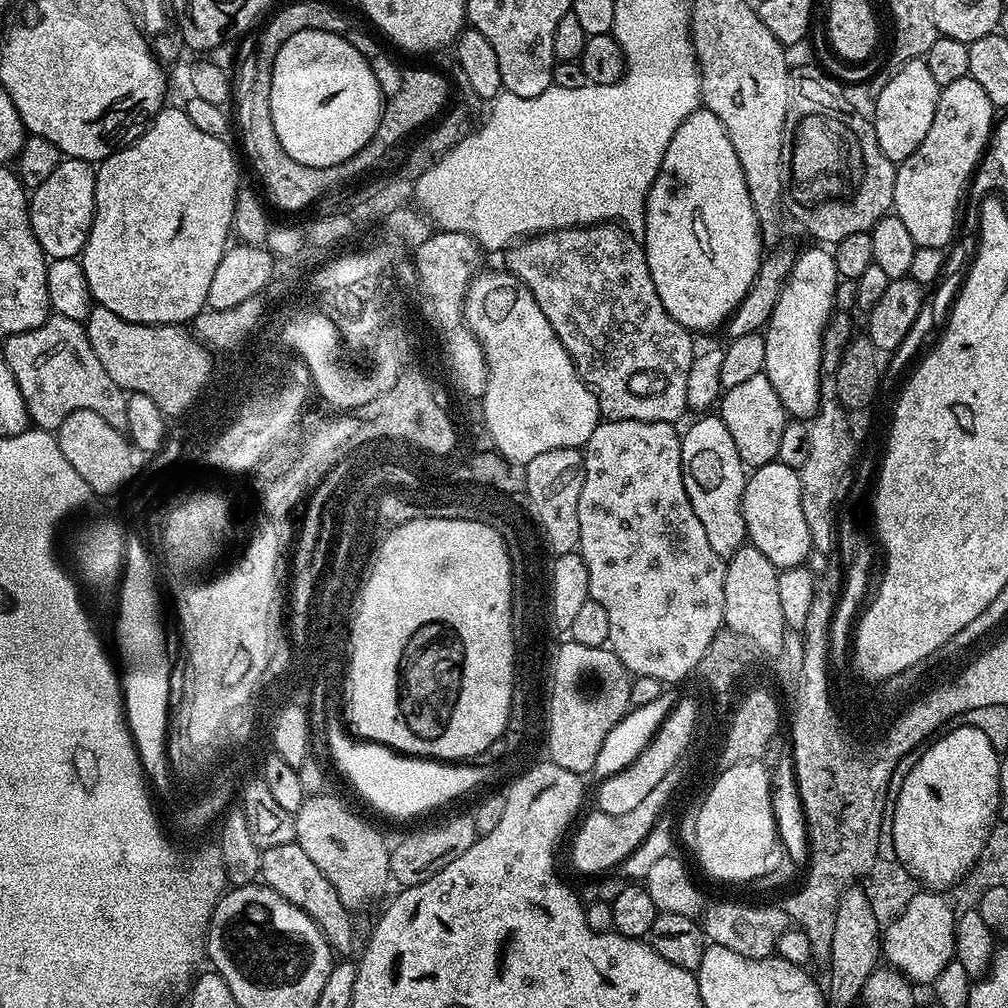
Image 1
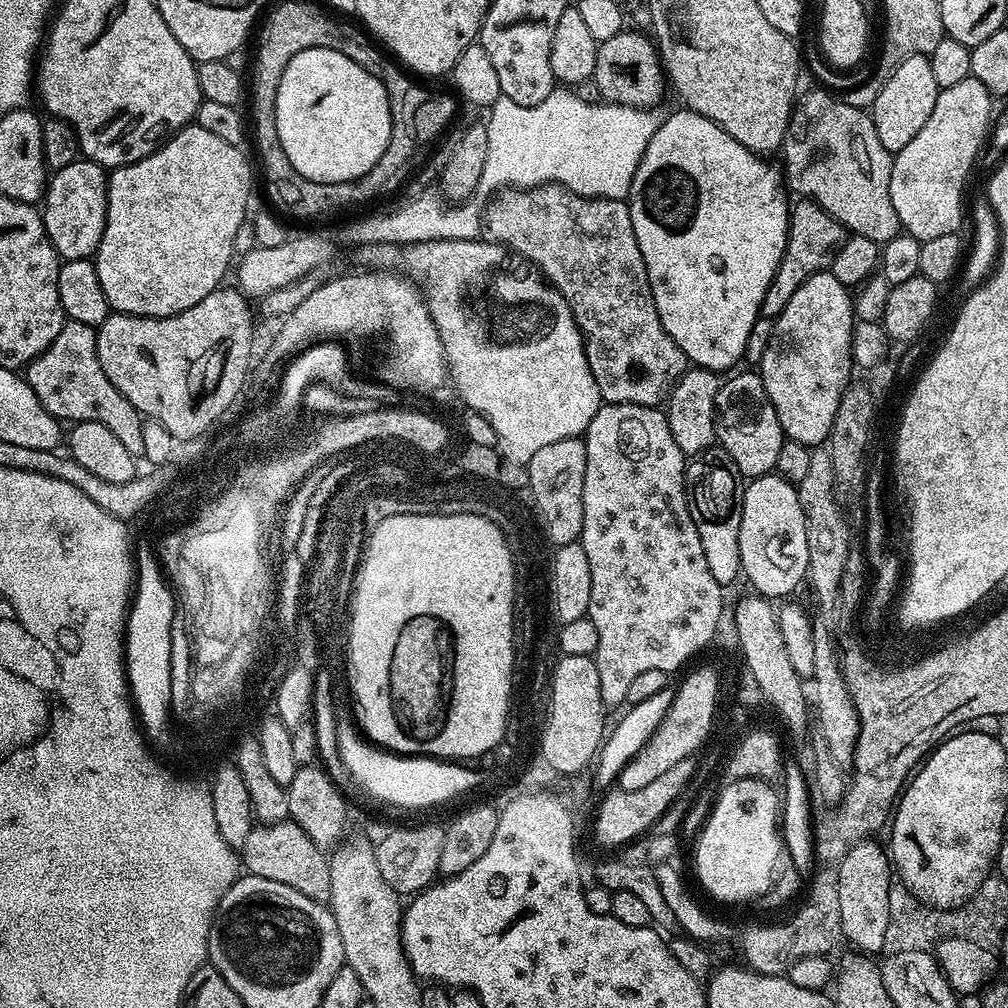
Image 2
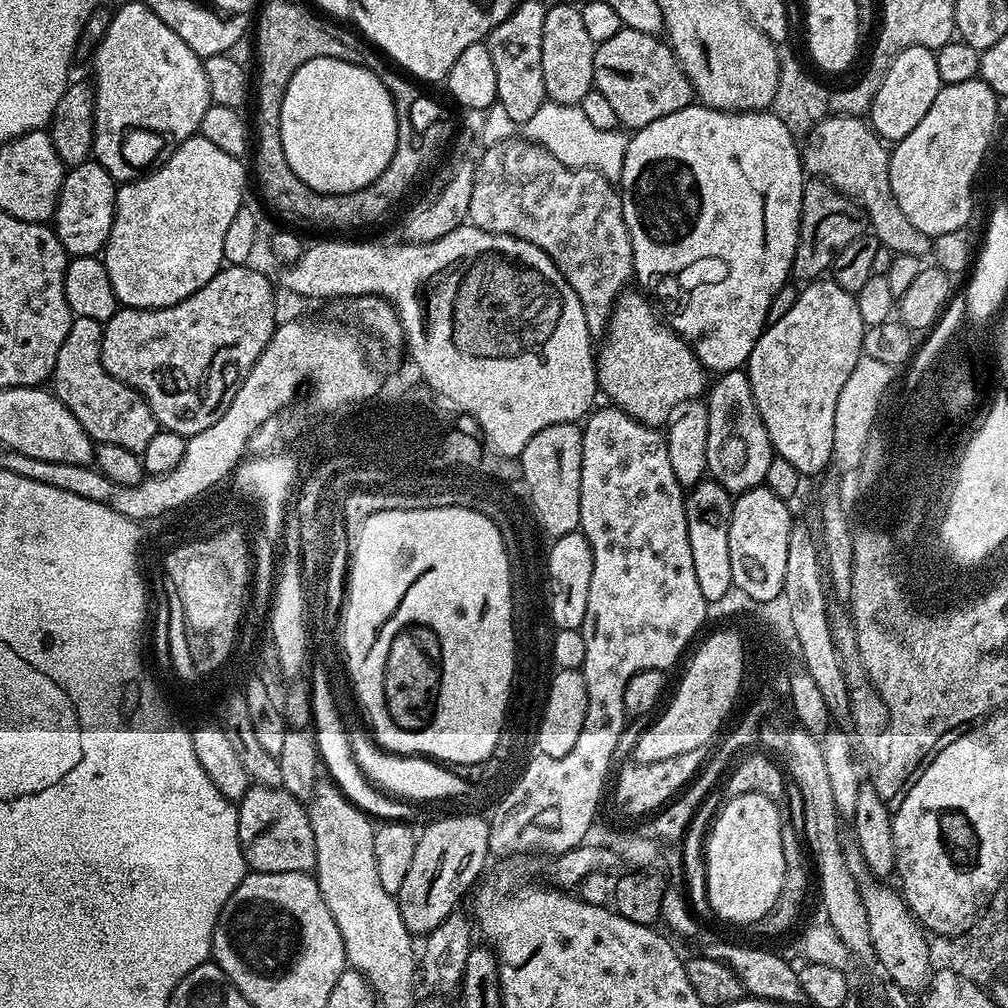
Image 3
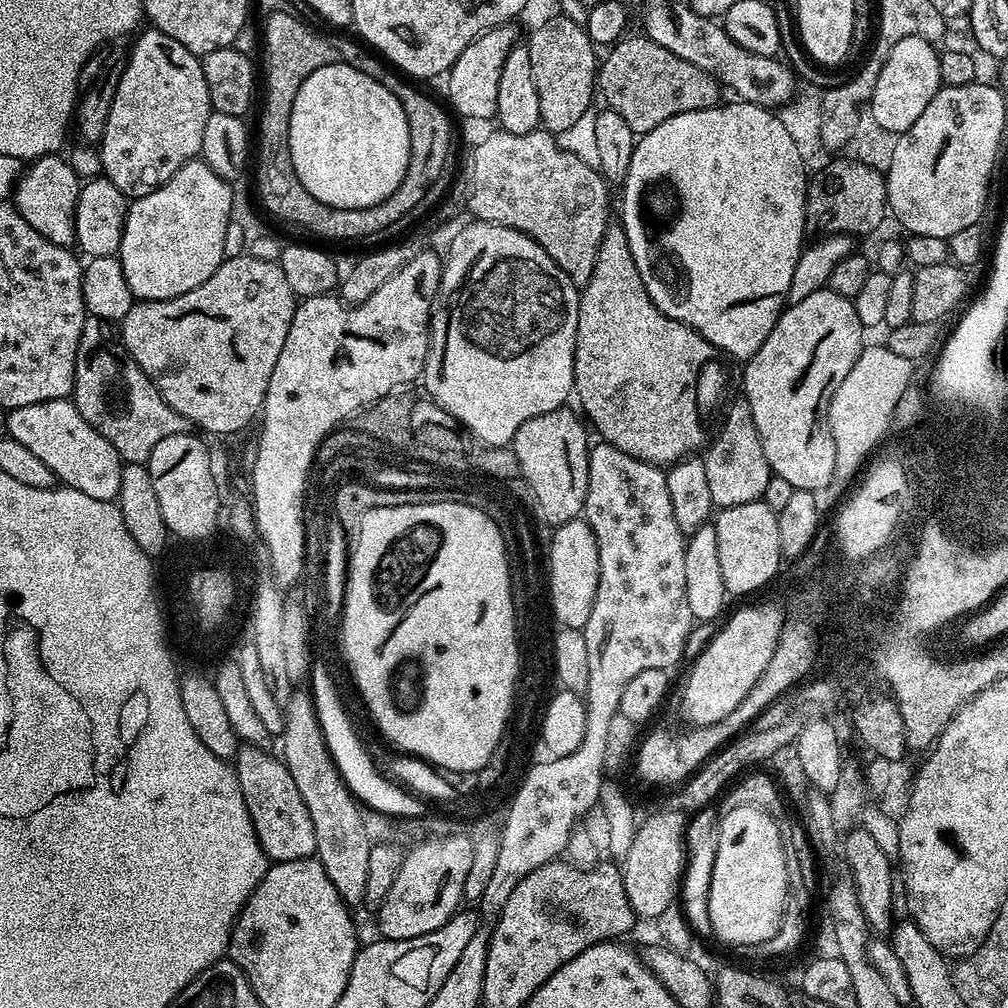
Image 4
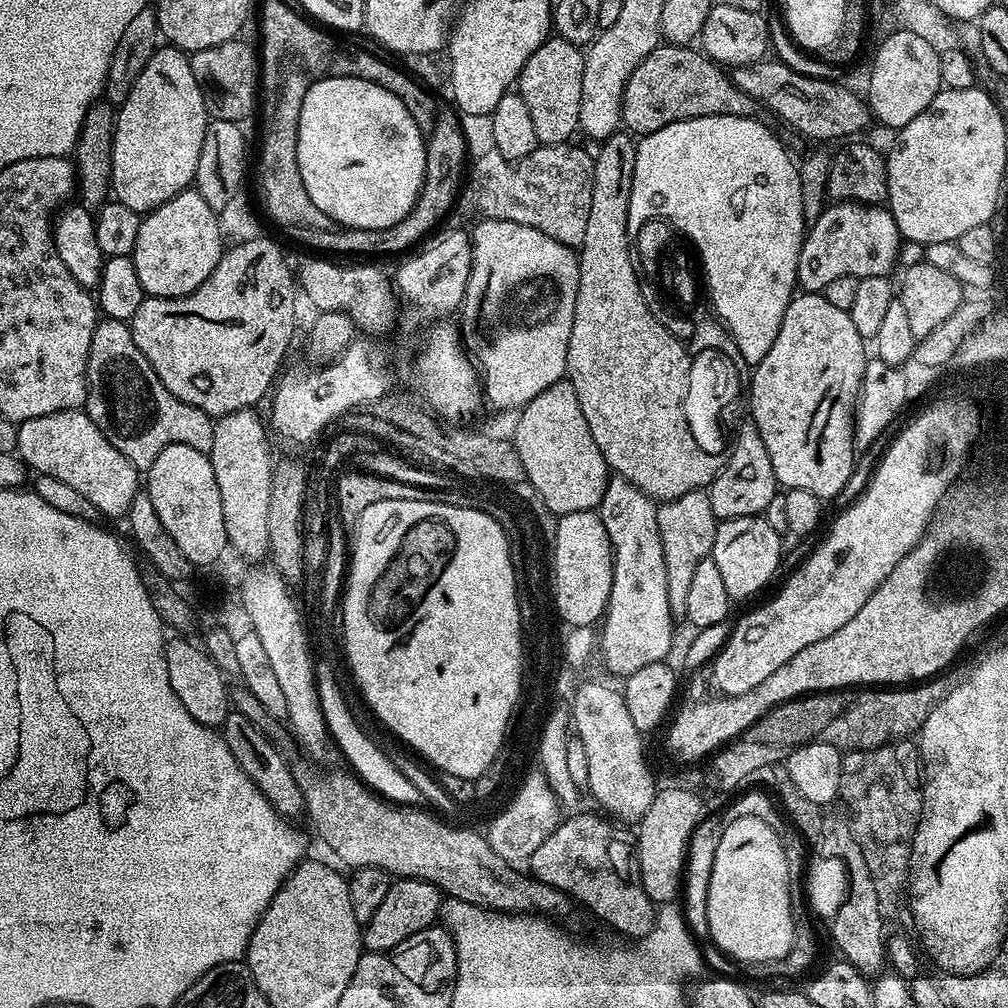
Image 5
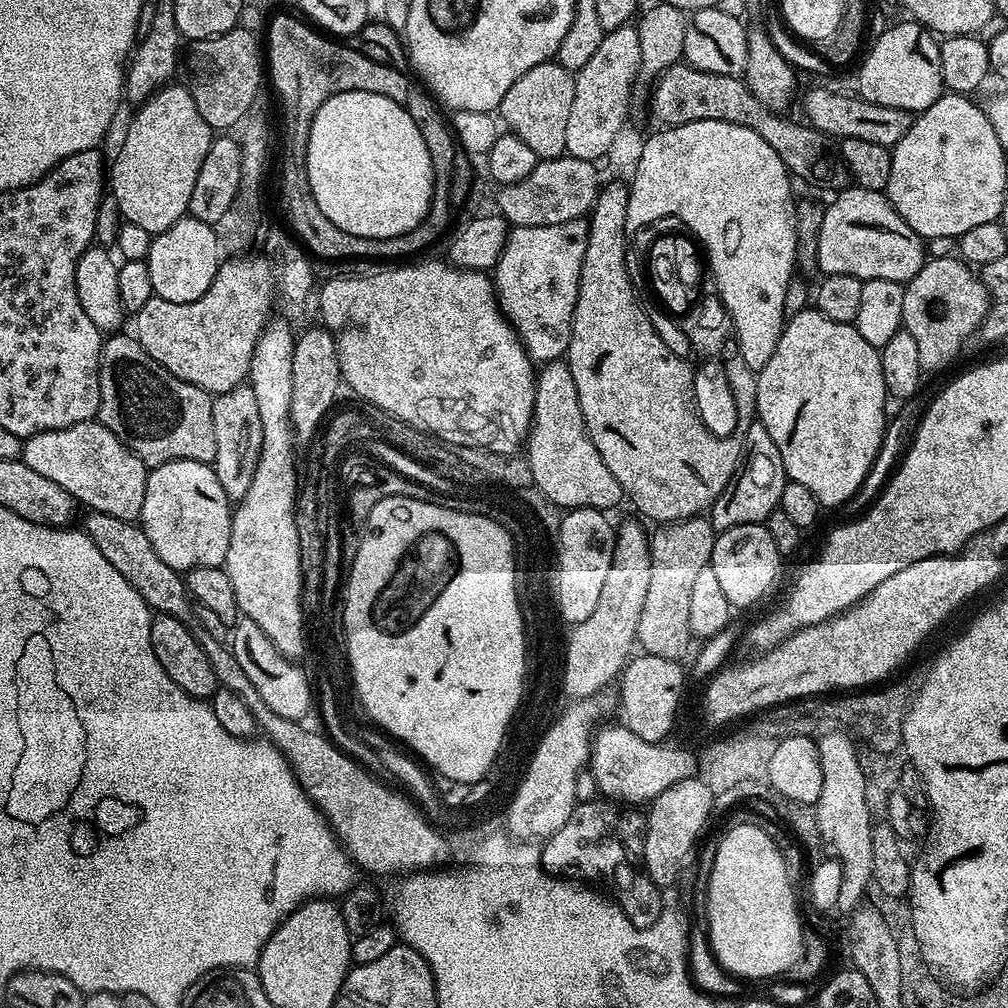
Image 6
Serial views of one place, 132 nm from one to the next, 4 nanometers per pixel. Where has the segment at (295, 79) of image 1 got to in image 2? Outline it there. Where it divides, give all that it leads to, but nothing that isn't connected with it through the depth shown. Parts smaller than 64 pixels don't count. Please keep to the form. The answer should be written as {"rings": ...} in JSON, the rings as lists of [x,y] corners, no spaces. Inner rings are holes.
{"rings":[[[307,48],[286,66],[278,86],[276,129],[290,166],[310,182],[350,182],[366,174],[386,150],[392,132],[390,102],[379,76],[367,73],[358,62],[333,48]]]}

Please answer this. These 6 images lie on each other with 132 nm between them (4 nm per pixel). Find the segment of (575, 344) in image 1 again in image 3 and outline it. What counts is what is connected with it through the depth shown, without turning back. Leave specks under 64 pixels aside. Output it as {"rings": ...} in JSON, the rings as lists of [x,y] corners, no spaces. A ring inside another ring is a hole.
{"rings":[[[501,142],[485,147],[476,160],[473,190],[470,197],[467,223],[483,232],[513,236],[538,246],[558,266],[562,278],[578,294],[582,314],[586,314],[588,334],[603,337],[608,331],[608,319],[620,293],[633,279],[632,243],[622,214],[622,202],[617,185],[592,168],[567,168],[554,154],[531,142],[512,144]]]}

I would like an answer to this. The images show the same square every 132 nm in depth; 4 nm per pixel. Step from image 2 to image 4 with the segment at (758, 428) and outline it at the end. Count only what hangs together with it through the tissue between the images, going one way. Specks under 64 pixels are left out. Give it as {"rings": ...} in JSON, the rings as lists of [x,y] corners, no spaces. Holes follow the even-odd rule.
{"rings":[[[747,402],[732,404],[724,416],[724,425],[712,445],[707,445],[708,453],[702,459],[706,466],[706,483],[710,485],[710,498],[717,509],[742,506],[763,497],[770,469],[766,454],[762,454],[762,442],[758,430],[754,430],[754,418]]]}

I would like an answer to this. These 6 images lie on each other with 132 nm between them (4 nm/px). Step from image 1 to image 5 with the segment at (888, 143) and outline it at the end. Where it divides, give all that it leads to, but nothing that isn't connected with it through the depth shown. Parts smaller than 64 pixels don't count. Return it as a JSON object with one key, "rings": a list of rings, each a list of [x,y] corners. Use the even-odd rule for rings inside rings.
{"rings":[[[899,30],[890,32],[889,36],[876,48],[876,57],[872,60],[872,73],[868,76],[866,103],[871,115],[879,123],[899,130],[905,128],[914,118],[918,118],[918,114],[922,114],[922,110],[926,110],[926,106],[930,106],[932,99],[941,92],[942,85],[938,74],[940,53],[936,52],[935,48],[930,46],[925,39],[918,38],[916,34]]]}

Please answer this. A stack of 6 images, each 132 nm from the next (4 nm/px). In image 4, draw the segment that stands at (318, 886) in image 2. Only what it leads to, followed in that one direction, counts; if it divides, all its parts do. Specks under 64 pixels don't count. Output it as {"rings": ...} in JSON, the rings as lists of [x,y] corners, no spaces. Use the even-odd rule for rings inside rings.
{"rings":[[[241,743],[234,757],[238,786],[242,790],[242,798],[246,802],[246,810],[254,826],[254,834],[269,861],[281,864],[315,857],[316,839],[314,822],[310,822],[310,810],[306,810],[306,802],[302,802],[302,794],[298,794],[298,786],[294,786],[294,778],[290,778],[290,770],[284,765],[283,759],[279,755],[271,756],[272,754],[269,749]]]}

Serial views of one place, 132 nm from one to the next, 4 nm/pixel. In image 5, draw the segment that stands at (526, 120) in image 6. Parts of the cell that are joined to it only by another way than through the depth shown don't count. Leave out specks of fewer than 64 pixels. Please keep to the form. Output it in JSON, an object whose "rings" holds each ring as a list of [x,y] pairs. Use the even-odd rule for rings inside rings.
{"rings":[[[555,34],[549,35],[546,42],[542,42],[542,46],[538,46],[538,50],[534,50],[534,54],[530,54],[530,58],[526,62],[526,66],[522,66],[520,71],[520,79],[518,81],[518,91],[522,102],[526,102],[527,109],[530,110],[530,118],[534,122],[534,134],[540,144],[566,144],[573,139],[572,135],[577,135],[580,127],[580,111],[582,110],[582,70],[584,69],[584,52],[577,45],[566,42],[566,38]]]}

